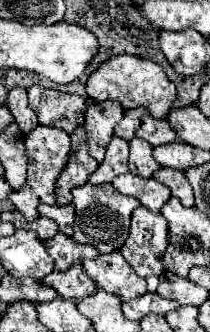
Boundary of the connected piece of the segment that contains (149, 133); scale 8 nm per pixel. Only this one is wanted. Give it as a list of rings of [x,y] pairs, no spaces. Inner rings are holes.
[[[143,106],[125,110],[123,120],[115,126],[115,136],[123,138],[127,142],[133,138],[143,138],[151,146],[161,146],[161,144],[169,144],[169,142],[177,140],[169,122],[151,118],[151,112]]]

